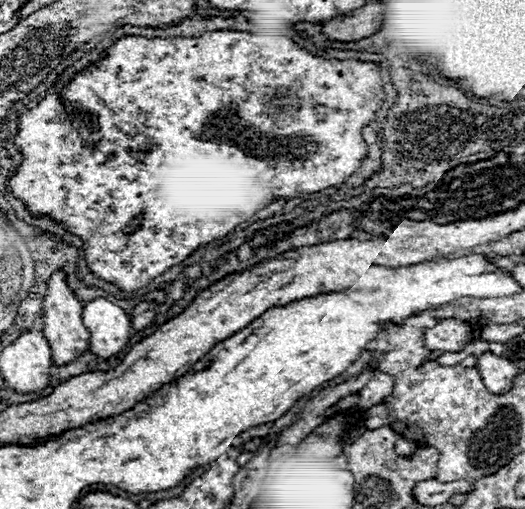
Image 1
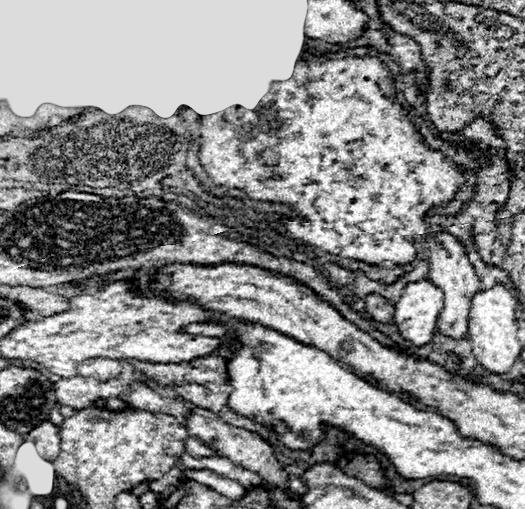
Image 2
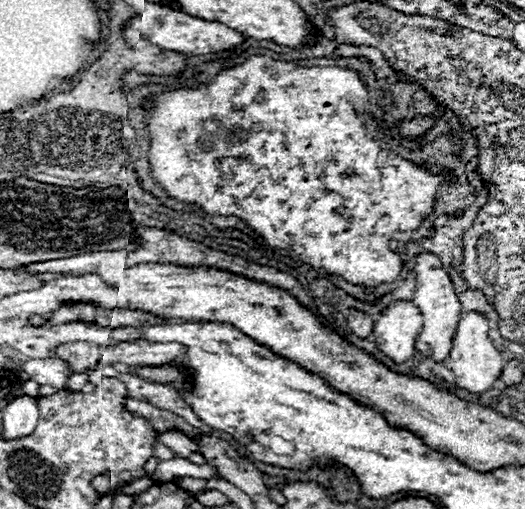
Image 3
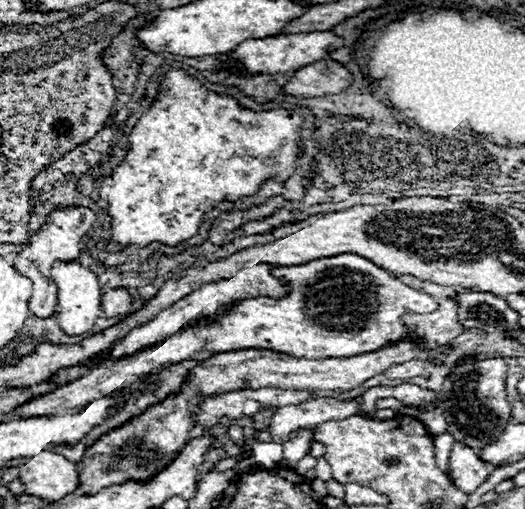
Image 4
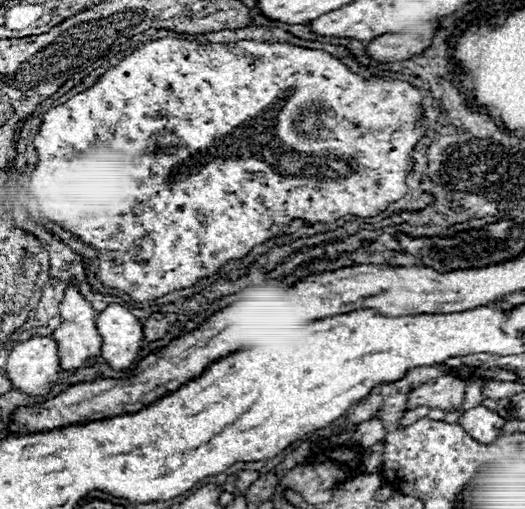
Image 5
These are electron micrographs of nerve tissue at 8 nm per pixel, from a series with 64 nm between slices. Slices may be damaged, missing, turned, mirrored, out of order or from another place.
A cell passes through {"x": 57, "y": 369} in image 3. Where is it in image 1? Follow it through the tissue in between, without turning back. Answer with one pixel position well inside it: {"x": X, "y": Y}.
{"x": 494, "y": 334}

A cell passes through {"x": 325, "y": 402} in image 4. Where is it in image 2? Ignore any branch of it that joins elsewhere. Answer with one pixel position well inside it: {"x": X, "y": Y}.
{"x": 250, "y": 452}

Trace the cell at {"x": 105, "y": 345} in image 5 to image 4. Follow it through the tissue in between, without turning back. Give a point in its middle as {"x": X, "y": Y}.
{"x": 79, "y": 300}

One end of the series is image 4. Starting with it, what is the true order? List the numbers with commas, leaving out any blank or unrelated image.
4, 2, 3, 1, 5

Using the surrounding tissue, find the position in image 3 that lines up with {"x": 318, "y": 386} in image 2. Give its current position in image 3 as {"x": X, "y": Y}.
{"x": 295, "y": 394}

